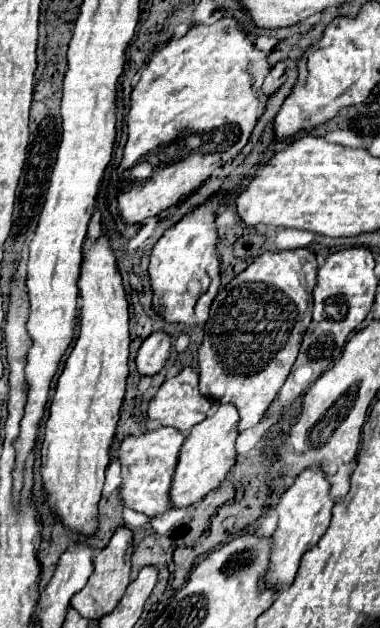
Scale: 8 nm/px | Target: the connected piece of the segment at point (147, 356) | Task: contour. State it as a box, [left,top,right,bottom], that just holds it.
[136,332,172,376]

